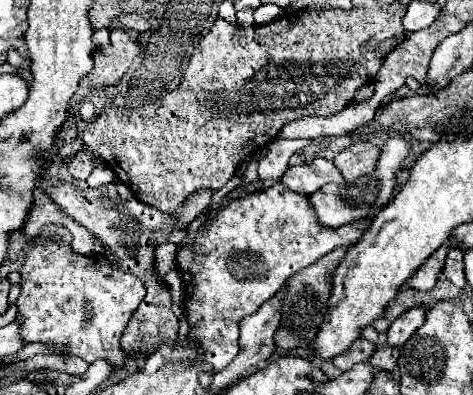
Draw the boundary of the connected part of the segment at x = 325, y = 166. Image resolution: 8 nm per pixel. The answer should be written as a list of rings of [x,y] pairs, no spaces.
[[[314,158],[312,164],[292,166],[282,176],[282,184],[286,184],[294,192],[302,192],[306,196],[314,194],[318,188],[322,188],[328,182],[342,184],[344,178],[338,172],[338,168],[334,166],[334,162],[330,162],[326,158]]]

